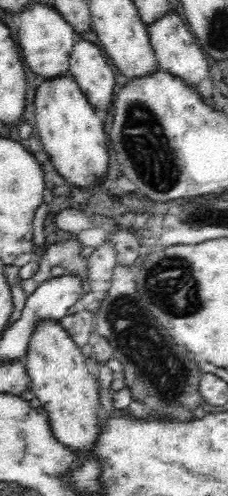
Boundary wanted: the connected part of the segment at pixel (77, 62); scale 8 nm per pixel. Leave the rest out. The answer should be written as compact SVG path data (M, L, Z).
M77 38L68 71L96 111L106 111L115 97L114 71L102 50L93 42Z

